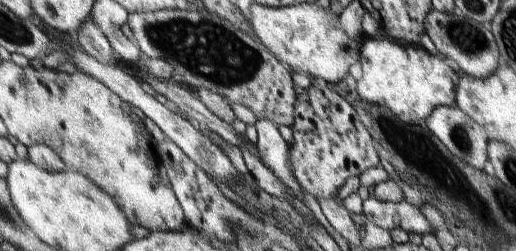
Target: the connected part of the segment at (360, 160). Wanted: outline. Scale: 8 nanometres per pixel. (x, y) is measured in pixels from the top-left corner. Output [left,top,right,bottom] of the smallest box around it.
[290,81,378,199]

